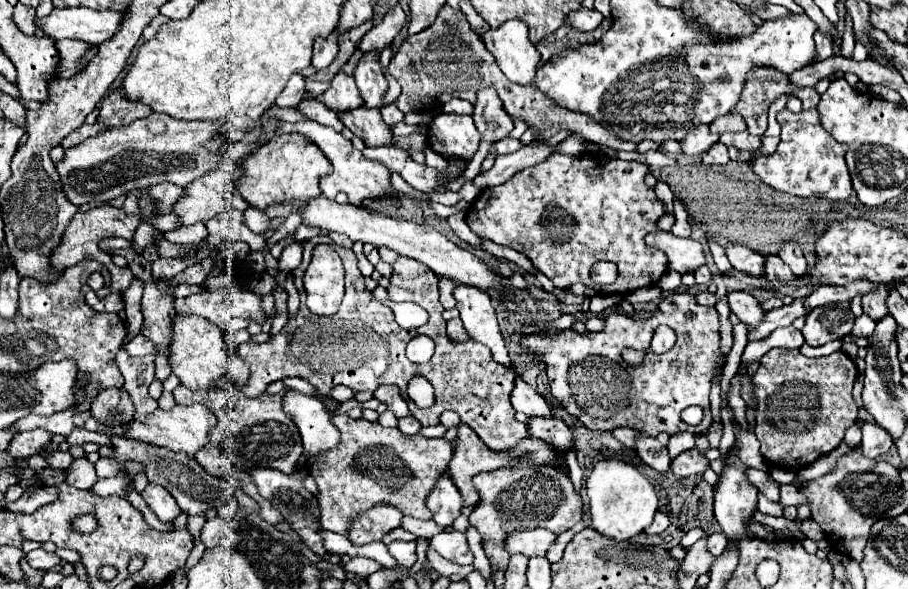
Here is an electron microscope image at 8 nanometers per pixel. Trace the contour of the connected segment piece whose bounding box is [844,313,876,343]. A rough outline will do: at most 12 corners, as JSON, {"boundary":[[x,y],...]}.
{"boundary":[[866,313],[856,317],[852,335],[844,337],[850,343],[854,337],[872,335],[876,321]]}

